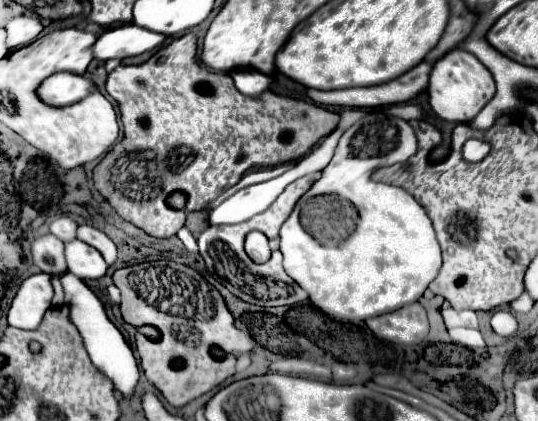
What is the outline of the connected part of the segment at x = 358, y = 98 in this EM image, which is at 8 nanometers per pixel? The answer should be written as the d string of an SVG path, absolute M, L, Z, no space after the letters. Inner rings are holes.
M420 62L406 74L378 86L364 88L344 88L344 90L314 90L306 88L304 96L308 96L316 104L324 106L350 106L350 108L380 108L390 104L400 104L412 100L416 94L426 90L428 74L432 64Z

